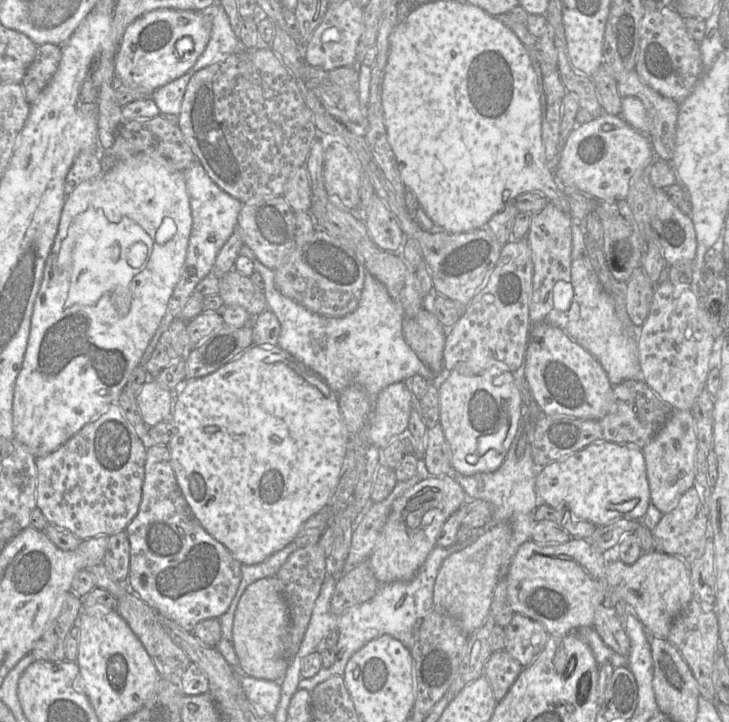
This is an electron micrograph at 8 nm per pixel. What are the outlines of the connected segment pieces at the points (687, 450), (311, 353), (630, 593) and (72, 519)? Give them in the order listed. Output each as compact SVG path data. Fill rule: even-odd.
M673 410L655 437L642 448L651 503L662 514L675 509L682 495L694 486L697 447L698 439L691 410Z
M247 245L241 247L240 255L249 258L253 262L254 270L263 278L267 310L271 310L280 323L278 346L322 378L336 395L350 384L359 384L368 392L373 406L377 395L390 384L404 382L414 375L420 375L428 382L434 381L435 374L417 357L403 337L404 312L401 305L392 299L385 285L370 273L365 274L361 298L353 312L342 317L325 317L308 311L294 300L284 296L275 286L275 270L263 265Z
M643 552L638 560L632 565L626 565L620 560L607 562L605 573L610 590L617 598L626 602L633 609L646 631L649 631L660 638L667 638L675 618L693 598L689 566L675 556L663 552Z
M117 404L110 405L58 449L36 459L36 507L49 524L71 531L80 540L125 531L141 502L147 447L147 442L135 432L121 408Z

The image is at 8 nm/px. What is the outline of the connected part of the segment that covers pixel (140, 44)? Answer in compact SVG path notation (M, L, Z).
M161 8L145 13L127 26L120 40L114 69L117 82L152 95L158 88L181 77L194 66L209 42L211 30L211 17L201 11Z

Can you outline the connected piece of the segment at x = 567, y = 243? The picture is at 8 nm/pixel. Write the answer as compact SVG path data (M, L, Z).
M551 202L538 213L531 215L529 232L526 236L533 262L532 294L529 304L531 326L542 323L554 308L555 284L559 281L571 282L572 224L571 215L562 212Z

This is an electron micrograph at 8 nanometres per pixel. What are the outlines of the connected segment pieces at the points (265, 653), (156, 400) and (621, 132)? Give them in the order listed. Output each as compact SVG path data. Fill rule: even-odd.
M275 576L249 585L242 594L234 616L233 644L243 673L249 677L281 682L290 665L285 657L284 635L288 625L288 606Z
M149 378L136 395L141 416L148 428L170 418L173 391Z
M603 113L602 115L598 117L594 117L591 121L578 125L577 120L576 120L576 127L575 129L571 132L570 136L568 137L567 142L565 143L564 148L562 149L559 163L557 165L557 168L554 171L555 178L558 180L560 185L563 188L575 188L579 191L582 191L584 193L587 193L596 199L603 199L605 201L616 201L616 200L621 200L625 199L626 196L628 195L631 185L630 182L634 178L637 172L642 172L642 170L651 165L655 159L661 159L658 154L655 152L653 149L653 145L651 143L649 134L644 134L632 127L625 119L623 119L622 116L617 116L617 115L612 115L609 113Z

